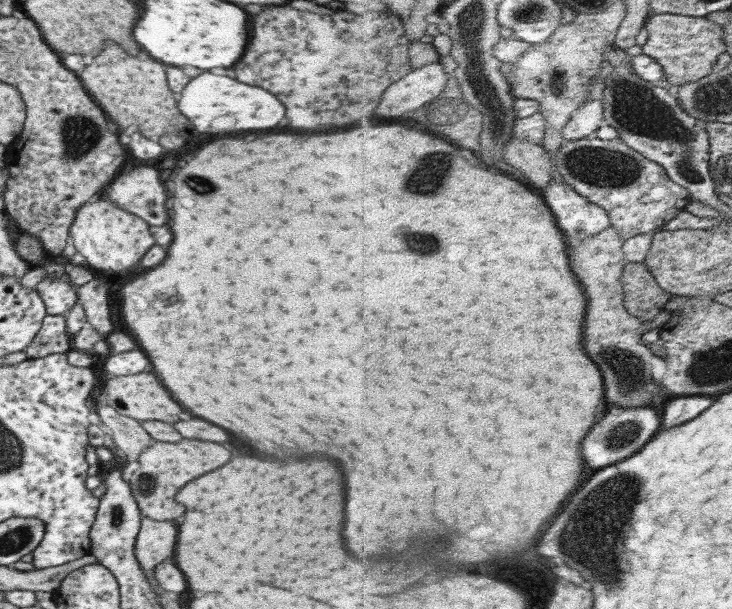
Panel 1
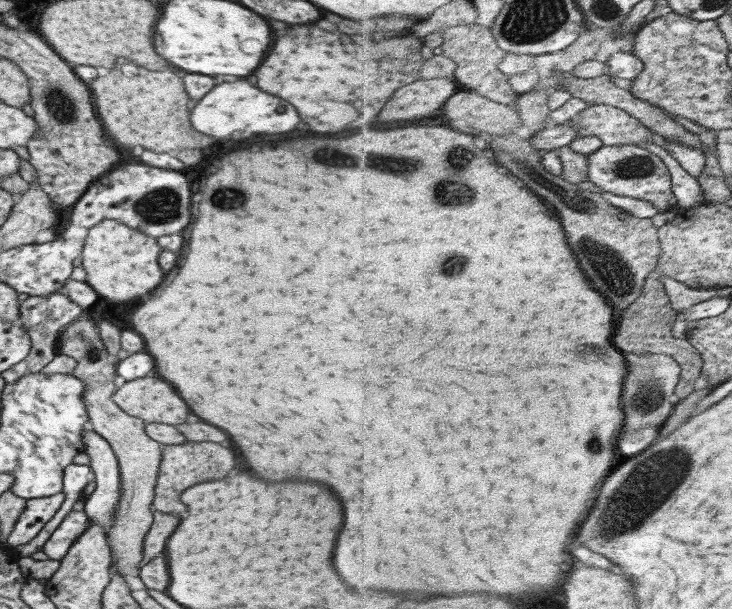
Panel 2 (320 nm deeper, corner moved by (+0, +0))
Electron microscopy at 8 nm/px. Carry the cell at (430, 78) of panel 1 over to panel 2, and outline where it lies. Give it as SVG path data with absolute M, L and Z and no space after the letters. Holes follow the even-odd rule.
M451 78L413 81L395 93L395 98L391 98L391 102L383 108L379 118L383 122L427 118L444 106L460 88L456 79Z

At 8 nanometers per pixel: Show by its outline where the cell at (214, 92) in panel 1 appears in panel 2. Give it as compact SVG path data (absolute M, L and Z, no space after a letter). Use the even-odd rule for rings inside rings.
M237 80L213 86L191 110L188 121L193 130L219 140L247 140L251 136L291 132L299 124L299 116L293 106L283 102L281 98L263 94L245 80Z

